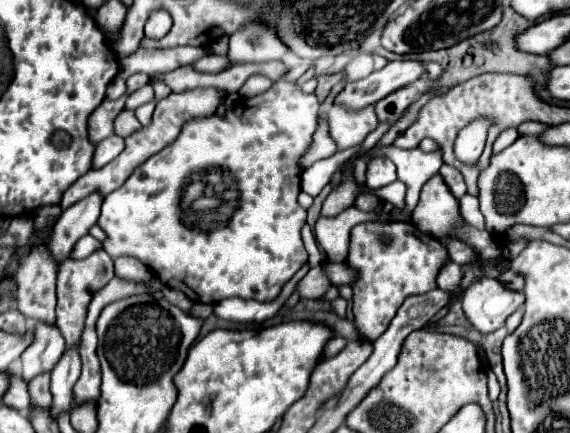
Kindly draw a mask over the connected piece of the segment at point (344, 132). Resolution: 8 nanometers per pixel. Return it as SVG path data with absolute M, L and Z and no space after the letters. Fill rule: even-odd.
M335 104L327 112L327 126L329 136L335 138L337 150L347 150L353 146L359 146L369 132L373 132L375 126L379 126L379 120L373 112L373 106L367 106L359 112L347 112L345 108L337 108Z

